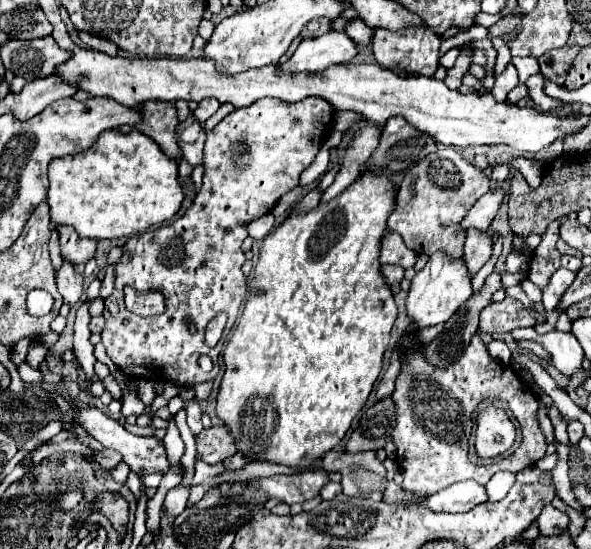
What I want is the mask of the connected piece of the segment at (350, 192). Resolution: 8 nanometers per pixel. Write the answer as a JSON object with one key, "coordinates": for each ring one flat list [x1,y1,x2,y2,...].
{"coordinates":[[363,172,351,186,347,186,337,198,319,204,317,208,303,212,303,214,291,214,281,226,277,226,261,244,259,262,249,278,249,298,243,308,243,316,237,324,237,330,233,332,229,344,223,350,225,360,225,374,221,380,221,390,217,396,217,416,229,426,231,434,237,438,239,454,245,454,253,460,269,460,293,468,309,468,321,458,325,452,337,446,337,442,345,436,345,432,351,426,351,420,359,414,359,410,365,406,373,384,381,372,383,366,383,352,389,346,389,334,397,318,397,306,393,300,391,286,383,282,383,276,379,272,379,250,381,240,387,234,387,218,395,210,395,184,387,176,387,172]]}

